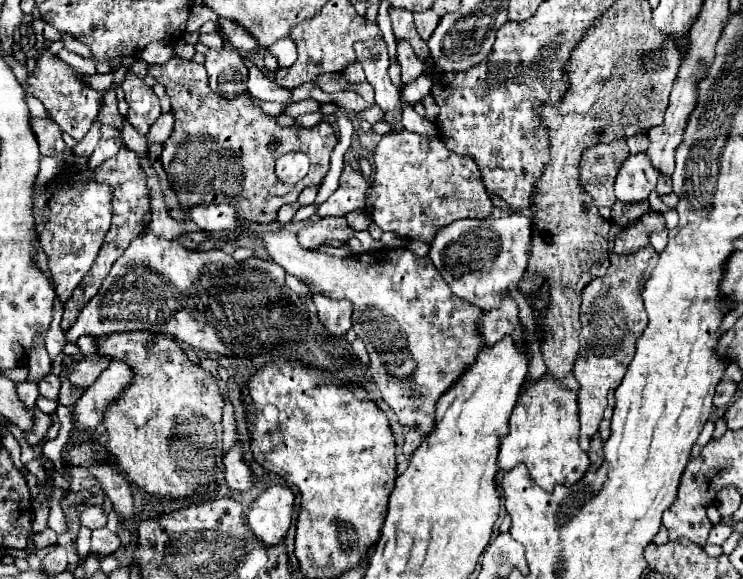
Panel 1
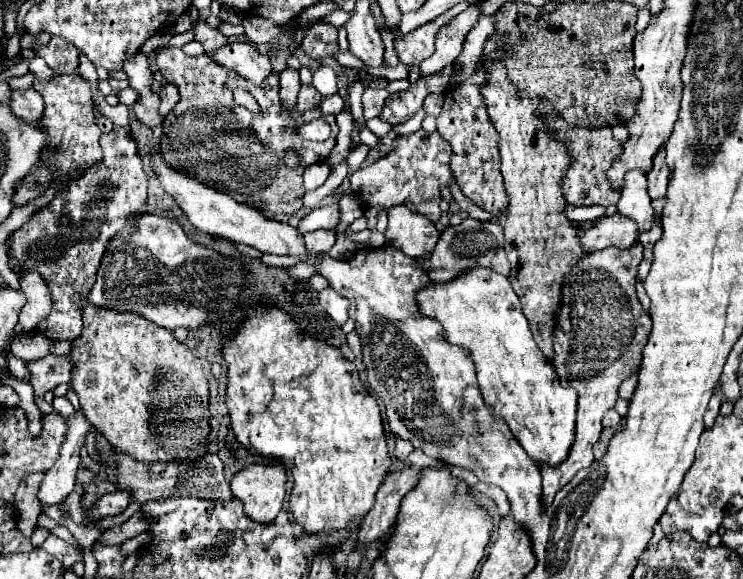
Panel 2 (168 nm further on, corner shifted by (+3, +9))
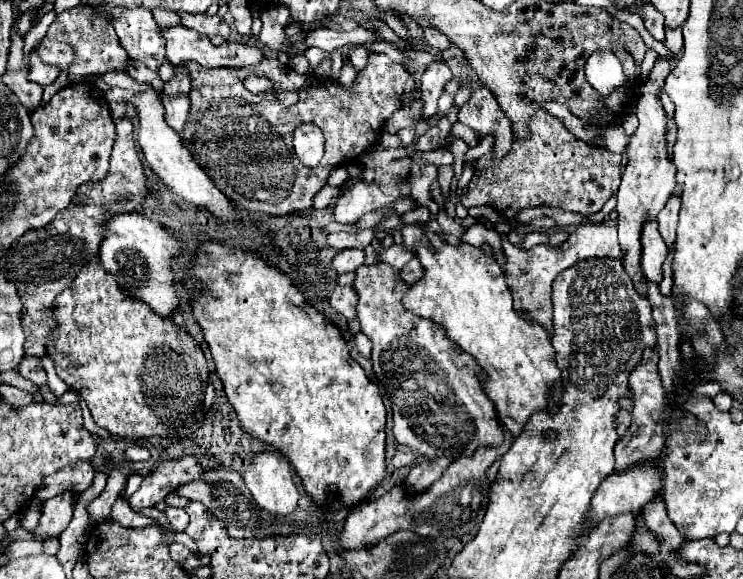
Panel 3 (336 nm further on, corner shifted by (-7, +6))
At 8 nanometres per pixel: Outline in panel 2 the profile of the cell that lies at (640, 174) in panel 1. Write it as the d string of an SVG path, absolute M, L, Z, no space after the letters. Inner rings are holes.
M641 171L625 175L625 187L617 201L617 211L637 223L637 231L649 231L653 225L653 207L647 195L647 177Z

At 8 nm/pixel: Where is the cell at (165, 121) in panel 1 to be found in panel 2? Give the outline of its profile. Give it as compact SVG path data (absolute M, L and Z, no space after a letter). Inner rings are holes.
M163 83L161 91L159 91L159 97L161 97L159 111L161 111L161 115L167 115L173 109L173 105L179 101L179 91L173 83Z

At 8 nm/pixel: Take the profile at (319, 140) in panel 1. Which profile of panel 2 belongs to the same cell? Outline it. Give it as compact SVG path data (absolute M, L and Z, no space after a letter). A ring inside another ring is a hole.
M165 49L157 57L159 71L163 73L165 81L175 83L179 87L179 103L169 111L169 115L163 121L163 137L161 137L161 155L163 159L177 171L181 171L187 177L195 177L197 181L205 183L207 187L213 187L217 191L225 191L231 195L235 201L257 207L263 213L297 213L303 207L303 177L301 171L293 173L287 171L285 165L285 151L293 149L299 153L299 167L309 167L311 163L323 163L331 149L335 147L335 135L337 135L337 125L333 127L333 133L327 141L315 143L315 141L305 141L299 137L295 131L303 125L309 123L311 119L323 119L325 115L321 113L319 107L309 109L305 113L299 113L297 109L283 109L281 99L279 99L279 89L281 87L261 87L261 113L249 113L245 107L235 105L231 89L233 85L233 75L229 69L213 63L207 55L201 57L189 57L181 49ZM221 153L223 155L235 155L237 165L221 165Z

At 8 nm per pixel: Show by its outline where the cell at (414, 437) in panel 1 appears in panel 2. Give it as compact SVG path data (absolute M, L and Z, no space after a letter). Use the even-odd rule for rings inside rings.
M397 439L397 443L395 443L395 451L393 451L393 457L399 459L399 461L405 461L405 459L409 457L411 451L413 451L413 445L409 445L409 443L403 441L403 439Z

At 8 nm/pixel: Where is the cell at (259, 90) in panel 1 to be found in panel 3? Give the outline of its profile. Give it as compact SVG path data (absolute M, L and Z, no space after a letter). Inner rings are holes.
M171 26L163 30L163 38L167 40L167 60L177 66L181 62L199 62L201 66L229 66L229 68L255 68L259 66L265 56L257 46L247 46L247 44L237 44L237 42L225 42L221 46L213 46L207 36L197 34L195 30L189 30L185 26Z

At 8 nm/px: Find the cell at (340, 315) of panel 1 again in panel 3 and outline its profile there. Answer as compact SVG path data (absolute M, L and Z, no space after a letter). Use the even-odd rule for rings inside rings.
M337 286L331 294L331 300L329 304L341 314L345 316L349 322L357 318L355 314L355 304L357 304L357 298L355 298L355 290L351 290L351 286Z

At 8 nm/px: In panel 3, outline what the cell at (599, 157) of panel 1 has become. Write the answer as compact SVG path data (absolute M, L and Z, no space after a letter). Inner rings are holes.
M537 110L531 118L531 138L527 142L515 142L511 152L503 156L503 162L497 162L497 166L491 166L487 158L479 158L483 162L483 174L473 176L471 184L467 186L467 192L463 194L463 206L473 208L473 206L493 206L499 212L503 212L505 218L513 218L519 208L525 206L553 206L561 208L567 212L579 212L583 216L597 214L603 204L617 192L619 182L621 182L621 154L611 154L599 146L591 146L583 140L579 140L575 134L571 134L563 122L555 116L551 116L545 110Z

